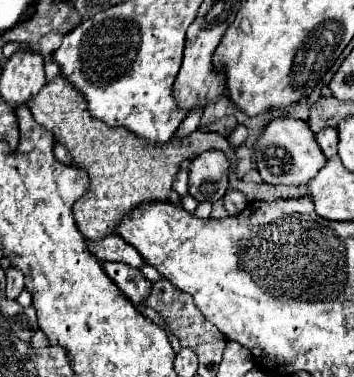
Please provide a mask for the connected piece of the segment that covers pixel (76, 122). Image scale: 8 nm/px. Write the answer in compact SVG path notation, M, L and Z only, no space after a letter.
M58 73L52 81L48 81L38 95L34 95L28 101L28 107L34 115L34 119L44 127L50 129L56 137L56 141L66 143L74 157L74 165L84 167L90 179L88 191L74 203L74 221L80 229L80 233L90 239L98 241L98 237L106 237L116 231L116 225L130 215L134 207L138 207L142 201L150 199L168 199L168 193L172 189L172 181L180 169L182 159L192 159L208 149L220 149L230 159L230 183L234 189L242 191L250 201L276 201L276 199L298 199L308 195L308 189L302 187L274 187L268 183L254 185L254 183L242 183L236 173L236 157L230 149L228 141L220 133L204 133L194 131L184 137L170 139L168 143L150 143L146 139L136 137L126 127L110 127L98 119L94 119L86 109L86 99L80 91L72 87L72 83Z

